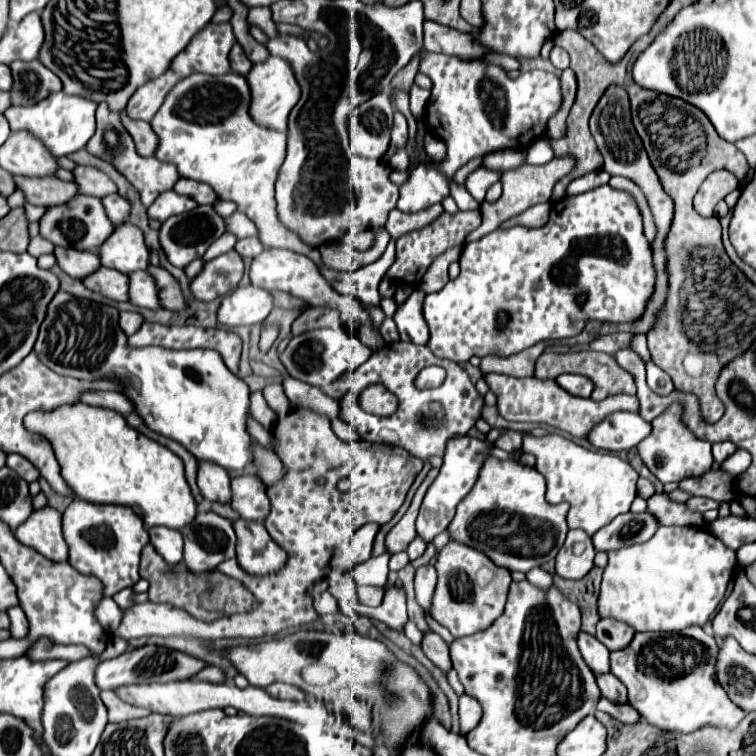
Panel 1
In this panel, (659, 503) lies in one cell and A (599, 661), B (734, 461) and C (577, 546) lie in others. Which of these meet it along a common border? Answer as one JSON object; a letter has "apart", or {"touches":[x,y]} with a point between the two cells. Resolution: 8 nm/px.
{"A":"apart","B":"apart","C":"apart"}

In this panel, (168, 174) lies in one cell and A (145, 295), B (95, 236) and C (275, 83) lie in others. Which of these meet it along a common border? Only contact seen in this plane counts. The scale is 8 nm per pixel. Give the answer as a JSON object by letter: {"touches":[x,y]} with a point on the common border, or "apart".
{"A":"apart","B":"apart","C":"apart"}

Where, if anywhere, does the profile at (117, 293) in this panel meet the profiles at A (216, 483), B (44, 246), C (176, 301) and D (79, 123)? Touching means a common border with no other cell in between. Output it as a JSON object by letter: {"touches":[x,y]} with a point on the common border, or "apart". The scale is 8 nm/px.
{"A":"apart","B":"apart","C":"apart","D":"apart"}

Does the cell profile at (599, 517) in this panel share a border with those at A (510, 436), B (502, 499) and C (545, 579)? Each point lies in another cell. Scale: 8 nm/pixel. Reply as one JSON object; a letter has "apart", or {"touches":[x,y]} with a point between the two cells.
{"A":{"touches":[521,440]},"B":{"touches":[548,500]},"C":"apart"}

